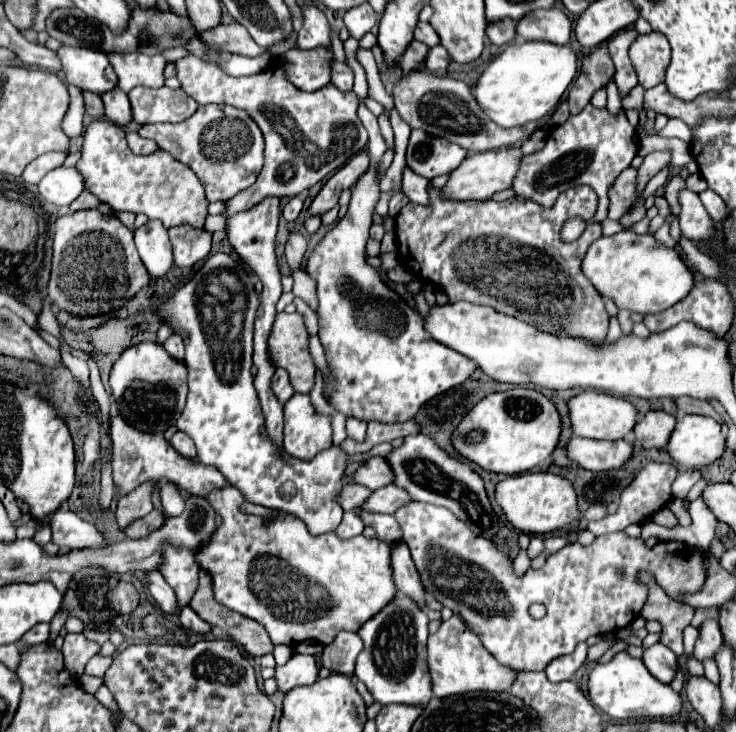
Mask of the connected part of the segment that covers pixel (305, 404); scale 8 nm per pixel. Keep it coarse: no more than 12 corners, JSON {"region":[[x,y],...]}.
{"region":[[307,394],[285,404],[285,450],[299,460],[331,442],[331,416]]}

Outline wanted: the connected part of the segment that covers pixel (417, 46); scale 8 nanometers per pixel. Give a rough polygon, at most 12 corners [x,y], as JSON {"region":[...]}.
{"region":[[423,42],[405,48],[399,66],[405,72],[419,68],[427,56]]}

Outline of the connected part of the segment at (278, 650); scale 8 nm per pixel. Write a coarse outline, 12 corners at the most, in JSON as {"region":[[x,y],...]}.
{"region":[[275,646],[273,656],[277,666],[283,666],[293,656],[293,648]]}

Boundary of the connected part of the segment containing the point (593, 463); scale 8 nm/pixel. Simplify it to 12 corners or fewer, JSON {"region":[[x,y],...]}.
{"region":[[571,438],[569,460],[591,472],[621,468],[627,440]]}

